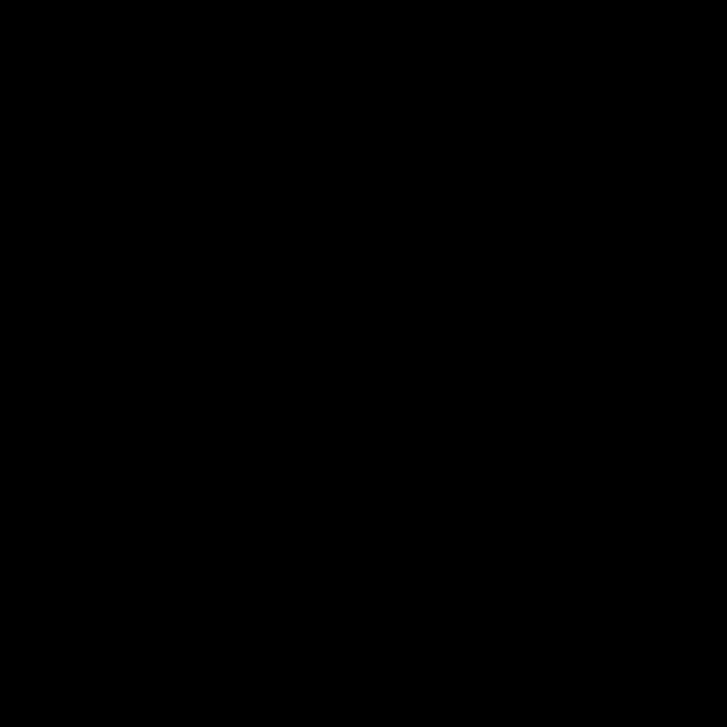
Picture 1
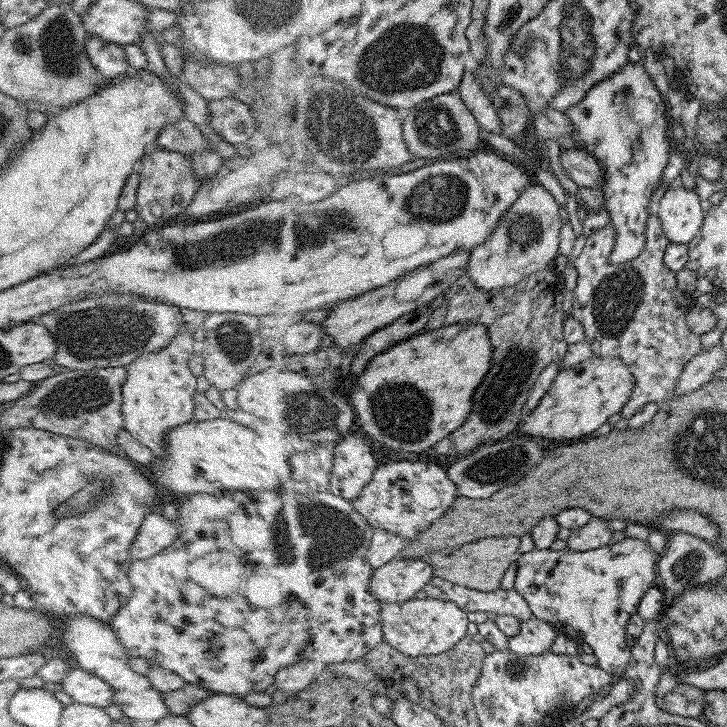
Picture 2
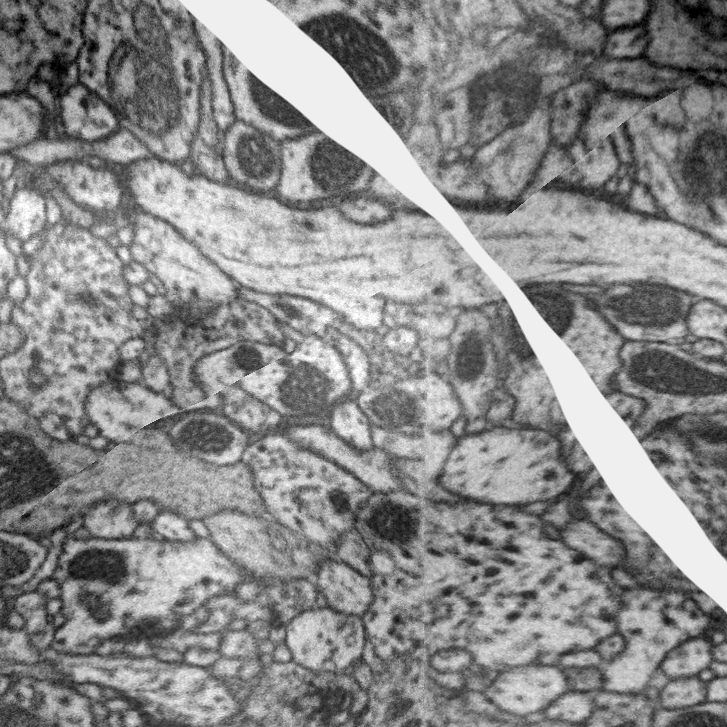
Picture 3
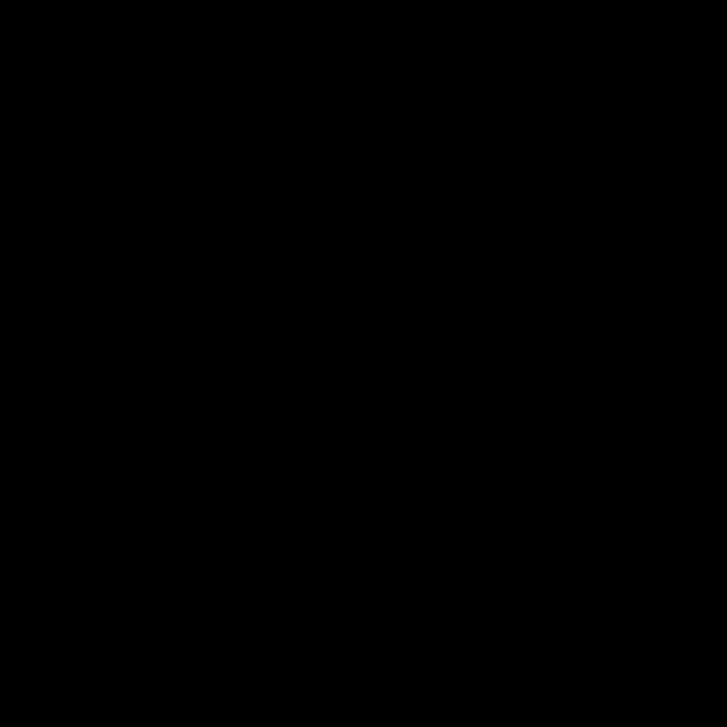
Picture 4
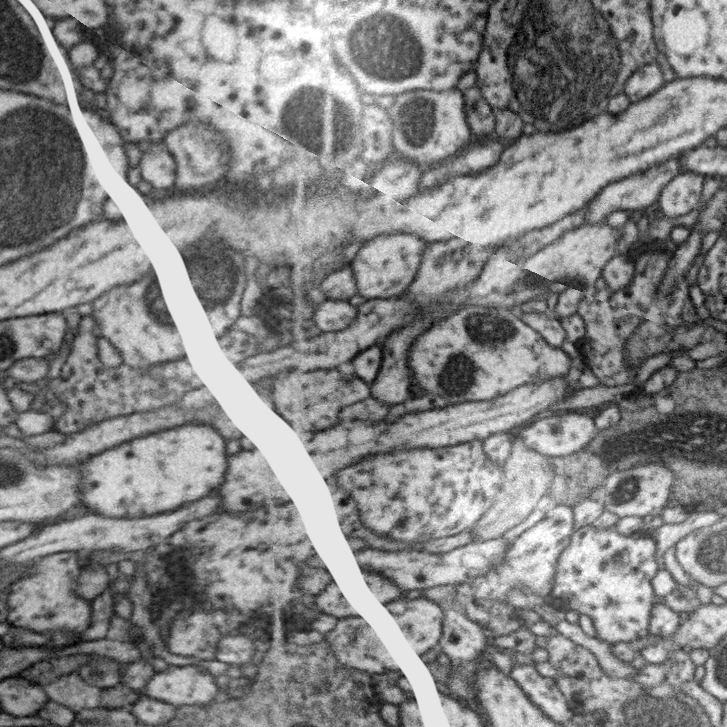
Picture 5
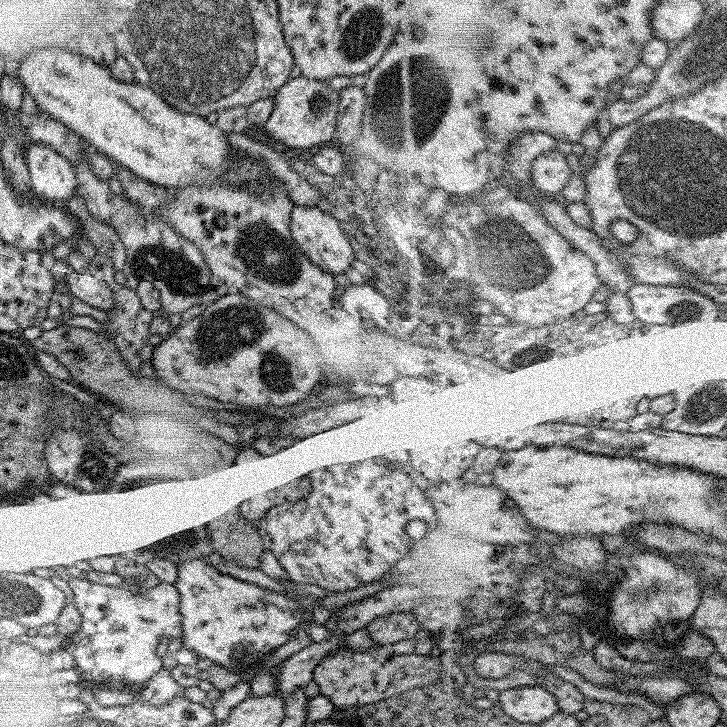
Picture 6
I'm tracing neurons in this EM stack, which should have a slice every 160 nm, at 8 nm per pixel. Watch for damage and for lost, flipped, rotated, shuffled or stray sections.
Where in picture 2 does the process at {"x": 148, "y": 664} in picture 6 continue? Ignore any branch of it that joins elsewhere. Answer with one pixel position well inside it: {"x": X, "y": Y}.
{"x": 592, "y": 596}

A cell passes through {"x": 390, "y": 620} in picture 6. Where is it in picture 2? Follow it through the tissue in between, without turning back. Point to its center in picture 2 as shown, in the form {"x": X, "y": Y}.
{"x": 400, "y": 580}

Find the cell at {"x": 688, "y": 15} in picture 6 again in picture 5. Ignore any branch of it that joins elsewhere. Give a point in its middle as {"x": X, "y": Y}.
{"x": 79, "y": 3}

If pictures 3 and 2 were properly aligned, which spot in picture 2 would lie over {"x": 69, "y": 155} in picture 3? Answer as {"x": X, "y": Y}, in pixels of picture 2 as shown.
{"x": 642, "y": 143}

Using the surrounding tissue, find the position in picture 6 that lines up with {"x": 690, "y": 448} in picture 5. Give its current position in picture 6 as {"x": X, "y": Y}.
{"x": 39, "y": 443}

